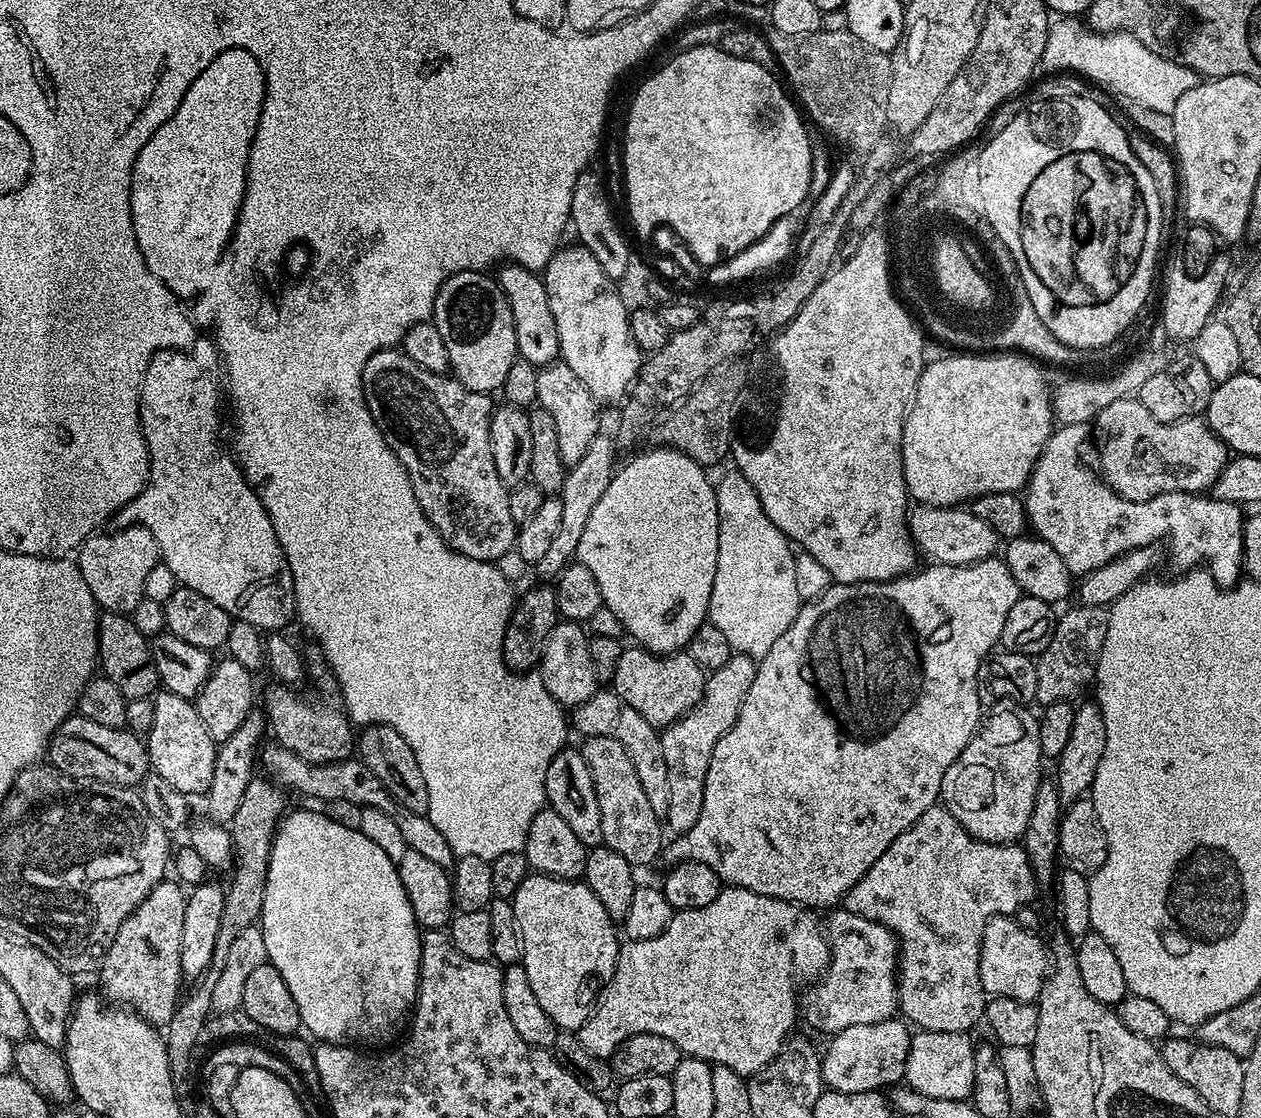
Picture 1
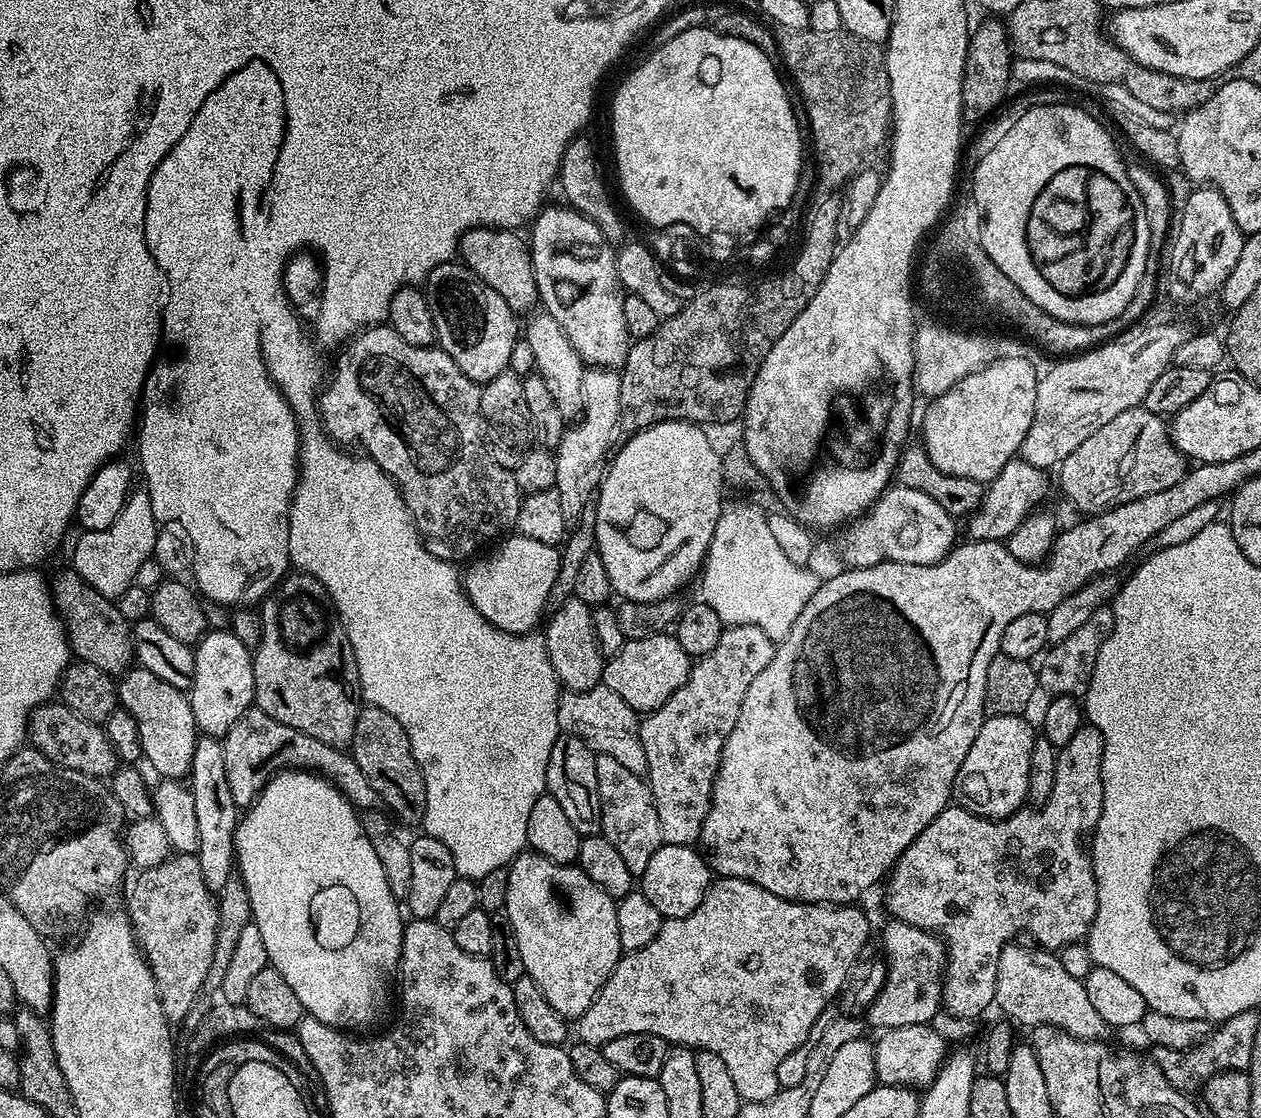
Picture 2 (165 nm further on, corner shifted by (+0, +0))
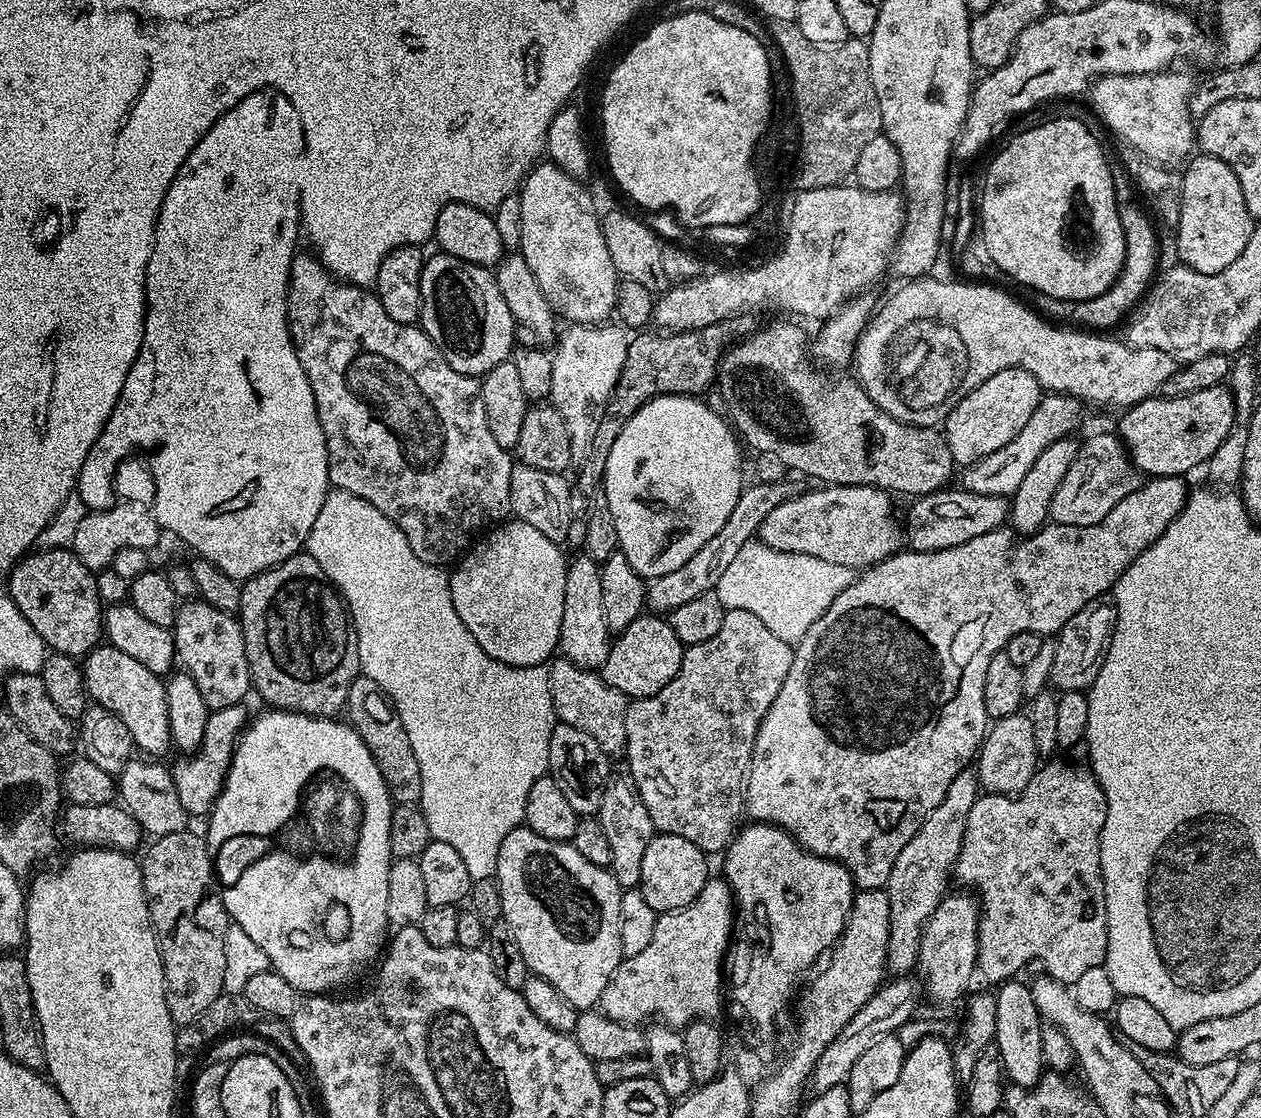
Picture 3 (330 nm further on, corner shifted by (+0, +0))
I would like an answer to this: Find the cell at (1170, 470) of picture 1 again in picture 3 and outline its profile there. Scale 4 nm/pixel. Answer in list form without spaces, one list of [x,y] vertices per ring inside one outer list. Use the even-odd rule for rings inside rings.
[[[1115,431],[1100,432],[1088,441],[1083,441],[1078,450],[1078,458],[1070,462],[1070,470],[1066,470],[1066,478],[1062,478],[1062,486],[1054,494],[1050,502],[1050,520],[1053,524],[1066,526],[1094,526],[1094,522],[1102,522],[1126,494],[1134,494],[1142,483],[1142,473],[1128,455],[1124,441]]]

